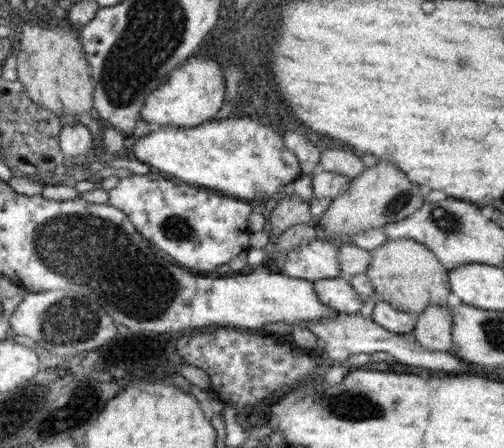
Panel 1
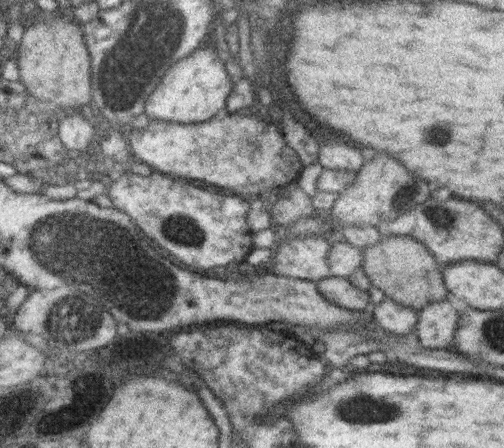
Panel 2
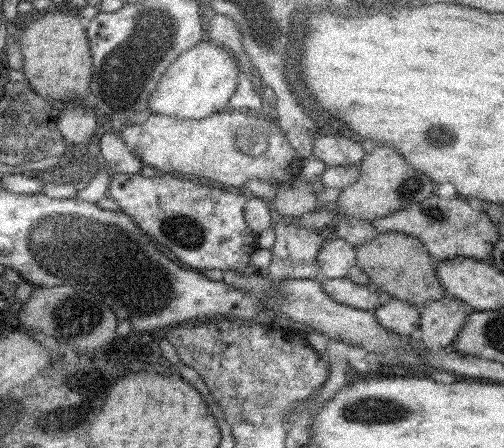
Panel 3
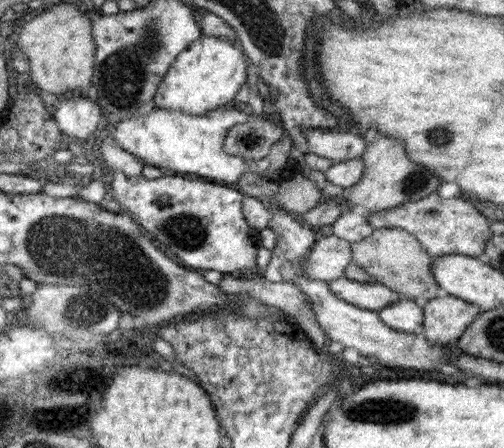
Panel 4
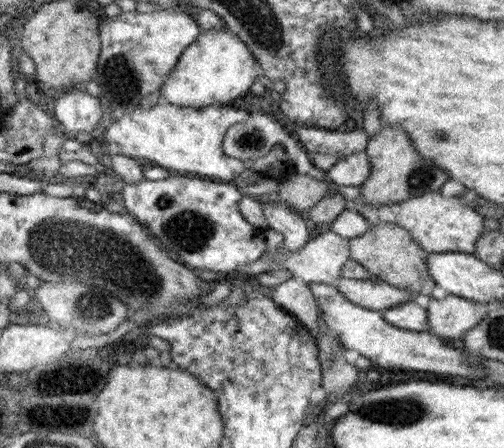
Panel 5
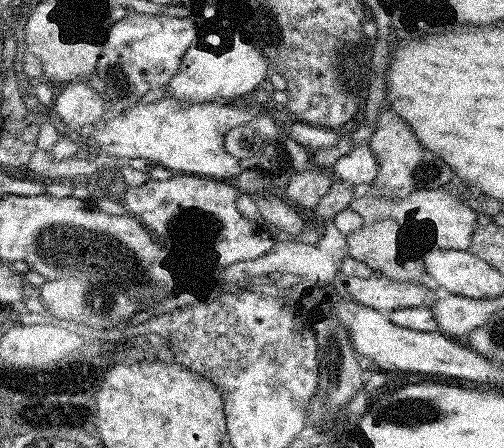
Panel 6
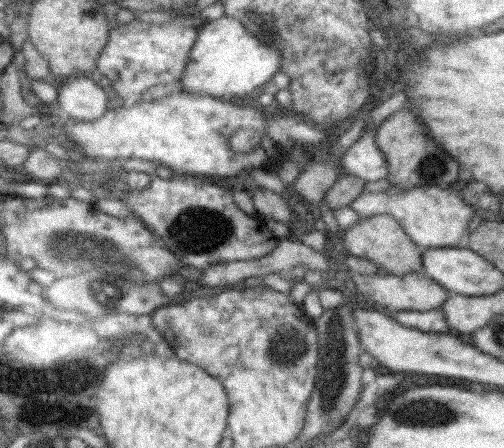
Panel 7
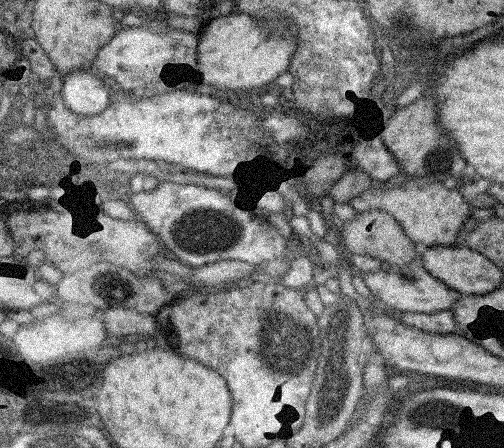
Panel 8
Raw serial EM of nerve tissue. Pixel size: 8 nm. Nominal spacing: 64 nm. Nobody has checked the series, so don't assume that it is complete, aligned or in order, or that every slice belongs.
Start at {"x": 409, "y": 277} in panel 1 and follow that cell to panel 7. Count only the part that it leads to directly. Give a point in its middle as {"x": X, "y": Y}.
{"x": 381, "y": 240}

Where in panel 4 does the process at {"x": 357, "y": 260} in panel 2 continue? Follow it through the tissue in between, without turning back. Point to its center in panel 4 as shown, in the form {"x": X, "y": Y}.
{"x": 327, "y": 262}

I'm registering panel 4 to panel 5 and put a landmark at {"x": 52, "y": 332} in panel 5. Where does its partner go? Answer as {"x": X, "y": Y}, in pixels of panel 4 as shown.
{"x": 52, "y": 332}

